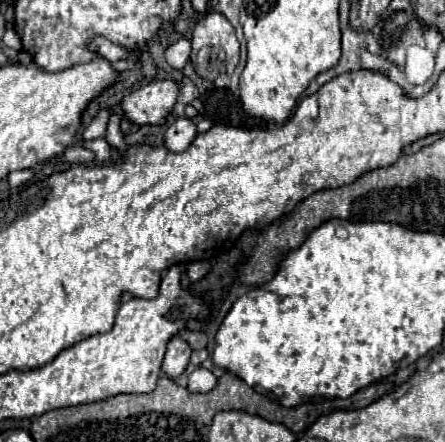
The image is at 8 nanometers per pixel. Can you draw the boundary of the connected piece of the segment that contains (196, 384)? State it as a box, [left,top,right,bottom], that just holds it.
[188,366,216,392]

